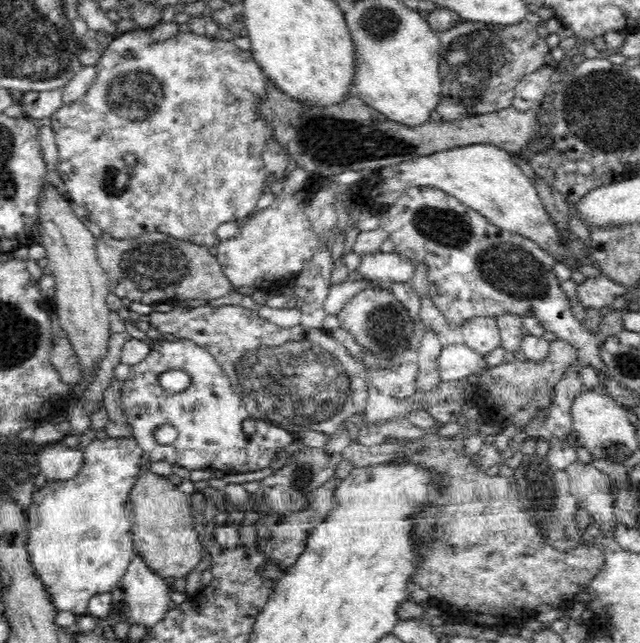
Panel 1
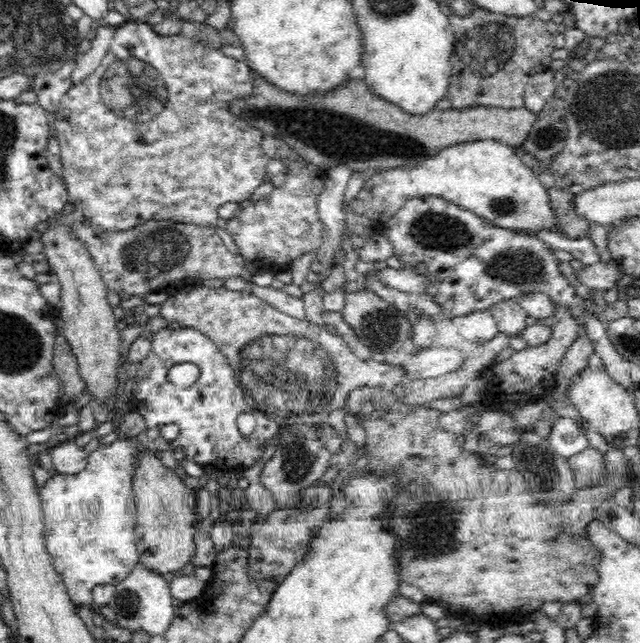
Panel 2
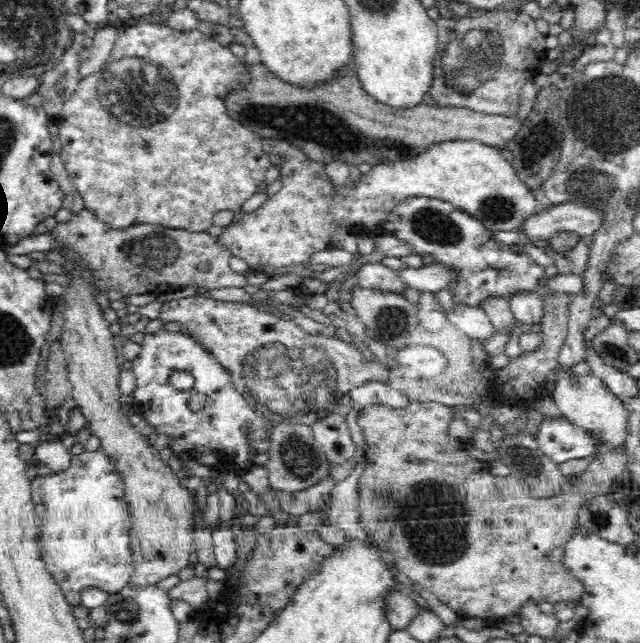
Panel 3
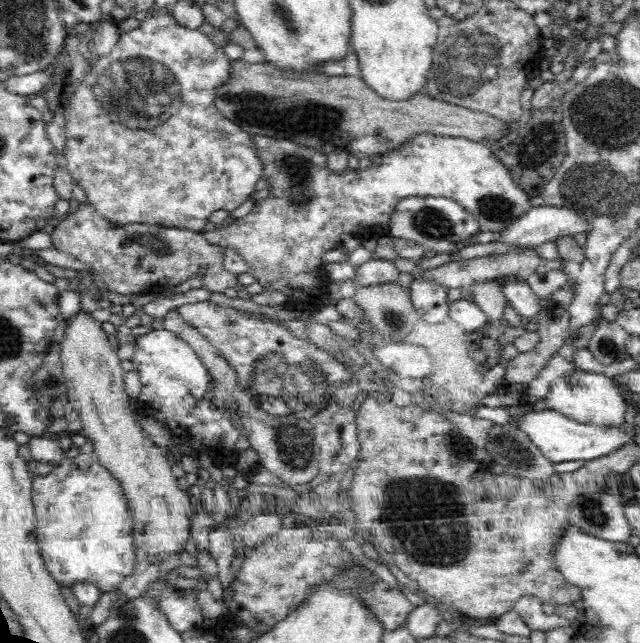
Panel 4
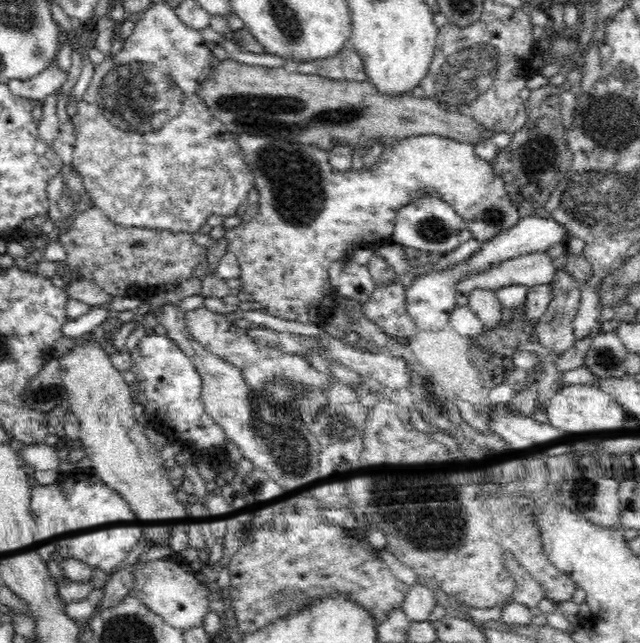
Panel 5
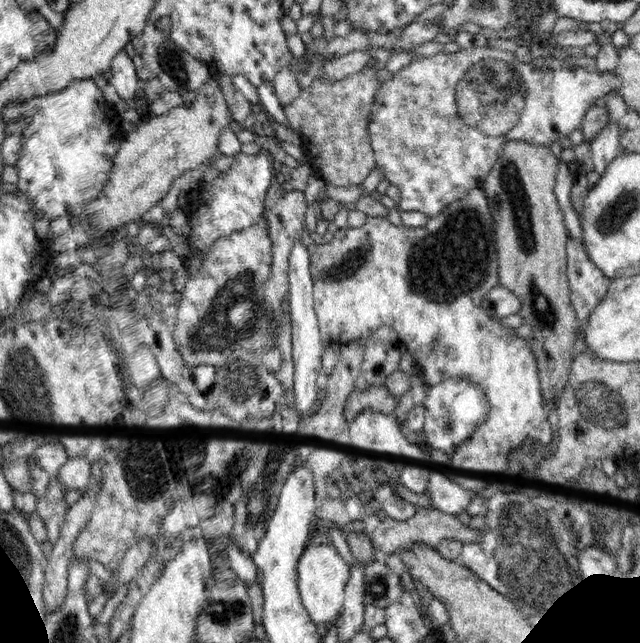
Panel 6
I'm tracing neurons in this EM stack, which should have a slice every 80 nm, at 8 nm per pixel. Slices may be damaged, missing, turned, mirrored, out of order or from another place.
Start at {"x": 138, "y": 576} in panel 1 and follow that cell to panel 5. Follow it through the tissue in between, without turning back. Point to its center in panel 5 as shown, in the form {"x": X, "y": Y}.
{"x": 134, "y": 642}

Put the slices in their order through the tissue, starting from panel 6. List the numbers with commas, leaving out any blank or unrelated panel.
6, 5, 4, 3, 2, 1

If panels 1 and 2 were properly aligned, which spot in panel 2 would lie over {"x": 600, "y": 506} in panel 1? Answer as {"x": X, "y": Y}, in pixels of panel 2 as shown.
{"x": 607, "y": 499}

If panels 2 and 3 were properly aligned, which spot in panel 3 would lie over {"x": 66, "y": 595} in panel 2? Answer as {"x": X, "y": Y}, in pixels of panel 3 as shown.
{"x": 59, "y": 601}

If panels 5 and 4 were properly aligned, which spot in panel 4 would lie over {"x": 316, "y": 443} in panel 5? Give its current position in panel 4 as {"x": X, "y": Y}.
{"x": 315, "y": 430}

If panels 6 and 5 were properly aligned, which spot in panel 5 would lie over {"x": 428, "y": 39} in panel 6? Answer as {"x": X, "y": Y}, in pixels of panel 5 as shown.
{"x": 62, "y": 137}

